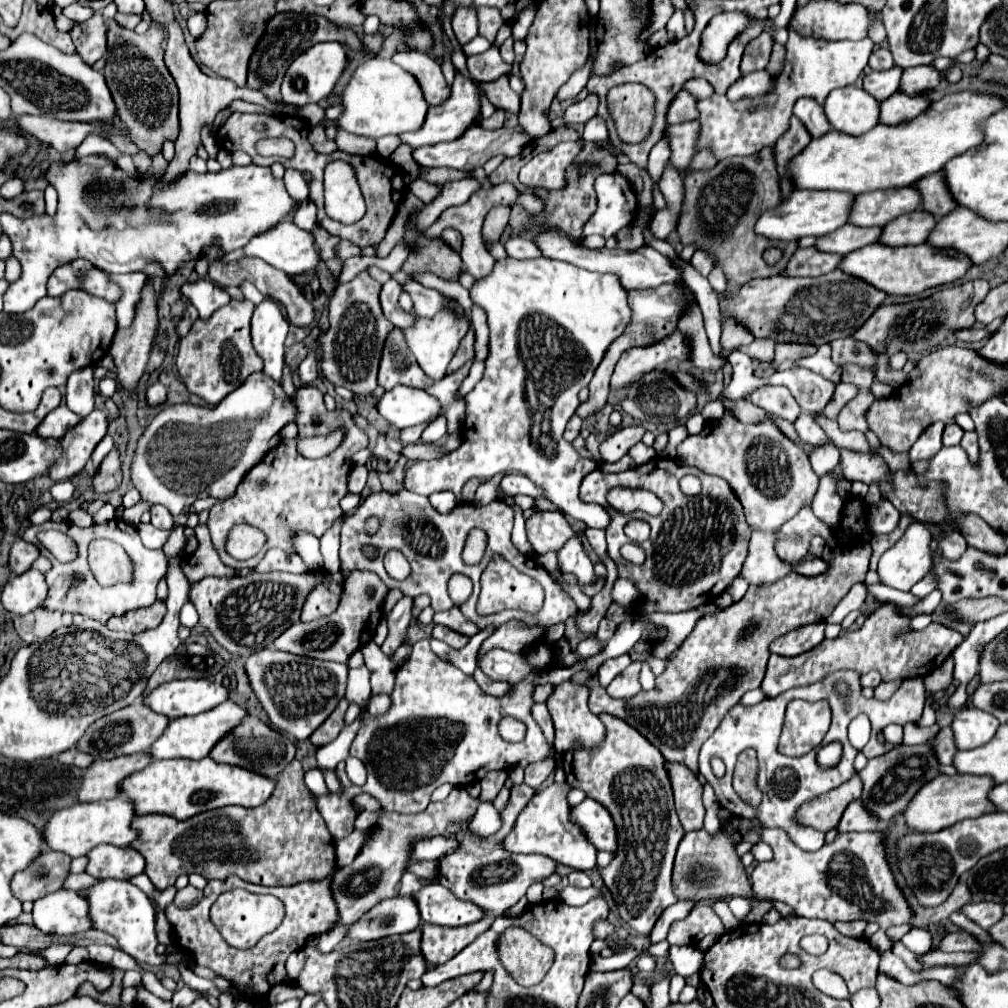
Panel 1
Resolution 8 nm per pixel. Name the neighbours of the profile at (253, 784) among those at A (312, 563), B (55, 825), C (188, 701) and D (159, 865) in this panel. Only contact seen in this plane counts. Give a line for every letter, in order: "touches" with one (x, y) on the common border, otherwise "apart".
A: apart
B: touches (129, 802)
C: apart
D: touches (211, 809)

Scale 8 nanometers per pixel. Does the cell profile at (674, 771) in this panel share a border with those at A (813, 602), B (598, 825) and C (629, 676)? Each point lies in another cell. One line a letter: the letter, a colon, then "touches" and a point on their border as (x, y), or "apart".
A: touches (683, 764)
B: apart
C: apart

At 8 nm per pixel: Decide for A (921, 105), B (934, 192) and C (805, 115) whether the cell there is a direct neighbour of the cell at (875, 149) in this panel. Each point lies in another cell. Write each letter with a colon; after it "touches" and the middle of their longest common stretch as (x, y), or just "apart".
A: touches (906, 120)
B: touches (925, 176)
C: touches (822, 134)

